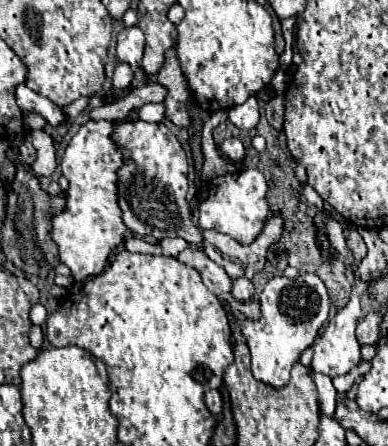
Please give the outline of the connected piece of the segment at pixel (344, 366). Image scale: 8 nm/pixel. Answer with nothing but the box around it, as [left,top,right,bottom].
[312,287,366,377]

